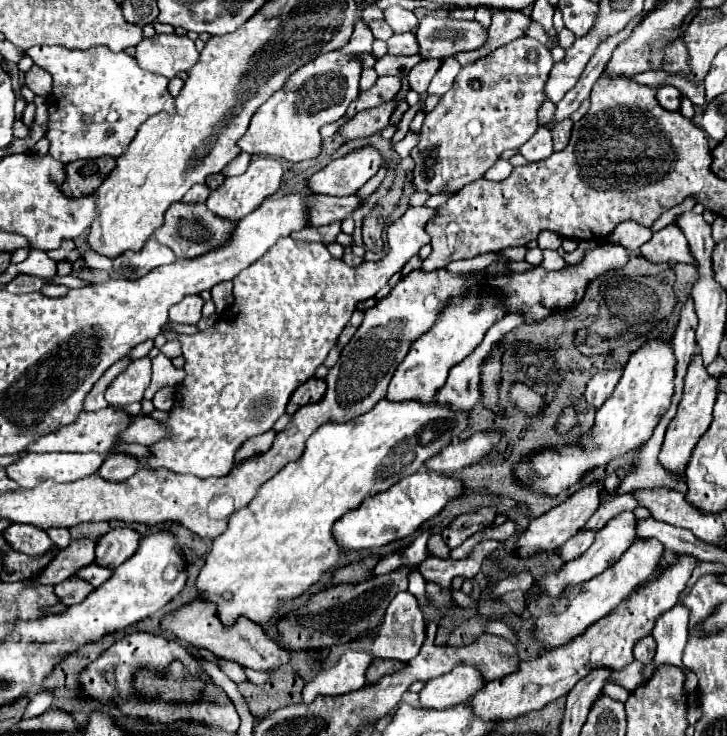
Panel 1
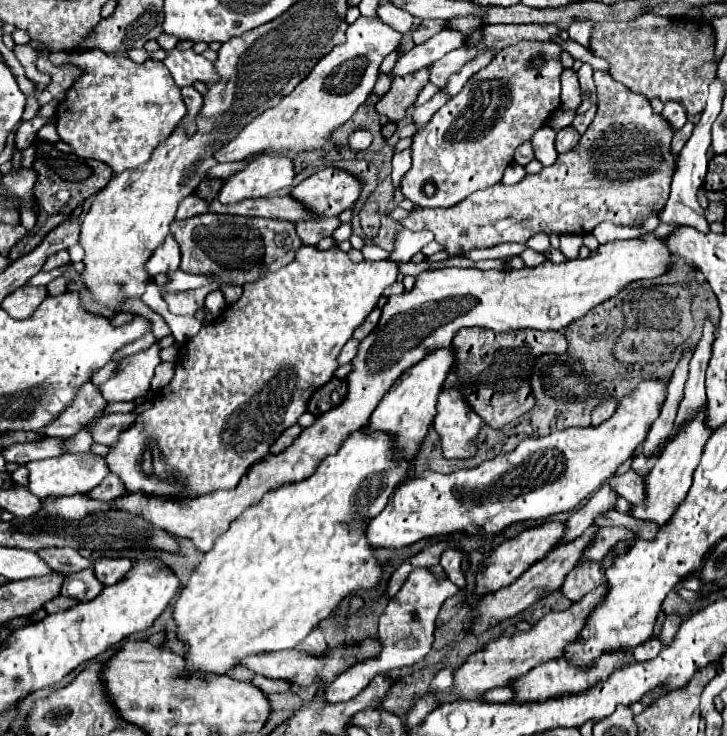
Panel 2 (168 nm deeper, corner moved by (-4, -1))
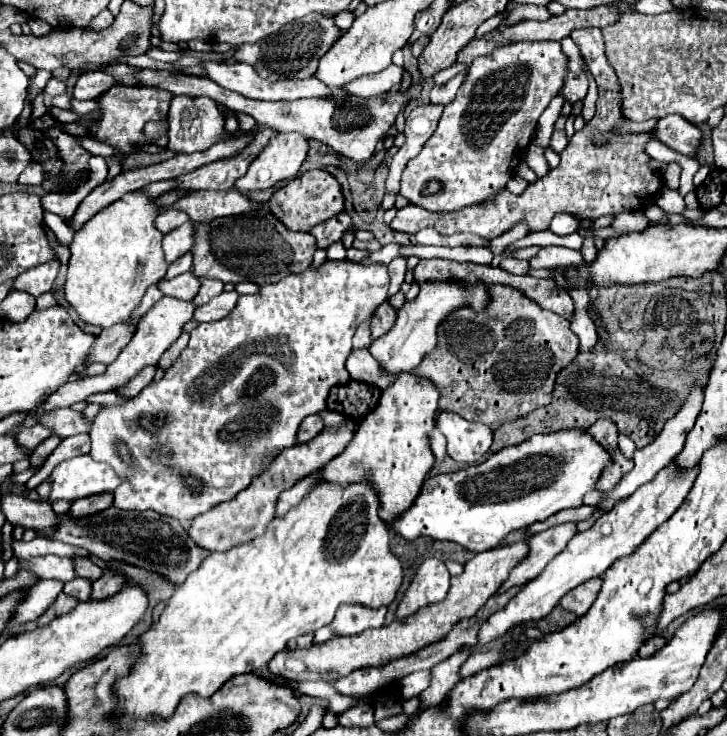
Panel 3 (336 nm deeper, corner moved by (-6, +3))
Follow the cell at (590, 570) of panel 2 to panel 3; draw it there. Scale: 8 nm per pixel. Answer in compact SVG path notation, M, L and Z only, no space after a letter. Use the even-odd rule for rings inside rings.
M591 579L591 581L587 581L587 583L579 585L579 589L569 591L567 597L563 597L559 605L561 605L565 611L571 611L571 613L575 613L577 617L581 617L583 613L587 613L587 611L591 609L591 605L593 605L593 601L595 601L599 589L601 589L601 579Z

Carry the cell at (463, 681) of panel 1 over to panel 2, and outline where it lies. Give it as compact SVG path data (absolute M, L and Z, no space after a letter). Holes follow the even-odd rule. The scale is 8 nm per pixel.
M607 583L593 589L593 593L587 593L581 601L573 603L569 609L559 611L559 613L547 613L529 631L517 631L513 637L499 637L497 641L491 641L485 649L473 653L463 665L459 665L455 669L453 687L451 687L455 699L483 701L483 695L489 689L503 687L511 679L525 675L529 669L533 669L549 659L565 655L565 647L581 635L581 629L585 627L589 613L605 599L605 593L607 593Z

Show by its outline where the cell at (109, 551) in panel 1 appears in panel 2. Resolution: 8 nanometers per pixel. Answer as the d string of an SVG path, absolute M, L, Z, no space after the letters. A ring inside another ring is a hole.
M101 557L95 561L93 571L97 575L97 579L103 585L113 585L117 583L129 569L133 567L133 561L127 557L119 557L119 559L109 559L109 557Z

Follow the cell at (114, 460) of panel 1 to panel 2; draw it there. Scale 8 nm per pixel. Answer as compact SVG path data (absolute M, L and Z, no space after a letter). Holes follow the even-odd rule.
M109 473L97 489L89 491L89 497L97 497L101 501L113 501L125 493L125 485L121 485L121 479L115 473Z

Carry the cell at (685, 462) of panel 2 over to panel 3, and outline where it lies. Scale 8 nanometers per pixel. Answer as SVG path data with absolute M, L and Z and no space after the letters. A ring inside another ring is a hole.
M671 463L669 467L661 469L653 481L641 485L631 497L627 497L625 501L615 505L589 531L575 535L567 543L563 553L559 553L547 565L547 569L543 569L543 573L539 577L535 577L525 587L521 587L521 591L505 605L505 609L493 613L481 625L479 643L487 645L487 643L503 637L505 633L509 633L513 627L547 617L565 593L569 593L571 589L579 587L581 583L585 583L589 579L601 577L615 561L631 555L661 523L665 523L681 507L681 503L685 501L687 493L693 487L697 471L699 469L691 469L689 473L685 473L685 471L679 471L679 467L675 467Z

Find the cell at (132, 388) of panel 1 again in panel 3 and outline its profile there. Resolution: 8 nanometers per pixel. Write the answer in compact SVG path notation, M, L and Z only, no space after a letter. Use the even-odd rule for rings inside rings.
M161 297L159 303L155 303L139 321L133 339L129 341L129 345L119 353L119 357L107 367L107 371L103 375L97 377L85 377L85 379L75 379L75 381L67 381L67 385L63 385L63 389L59 389L59 393L51 395L45 405L41 405L35 413L35 417L39 419L45 413L51 413L57 407L71 407L77 401L85 401L89 395L95 393L103 393L103 391L113 391L121 385L125 385L131 377L135 377L143 367L147 365L157 365L157 361L161 359L161 355L169 349L169 345L173 341L179 339L183 325L187 321L193 319L193 311L195 311L195 303L193 301L179 301L175 297Z

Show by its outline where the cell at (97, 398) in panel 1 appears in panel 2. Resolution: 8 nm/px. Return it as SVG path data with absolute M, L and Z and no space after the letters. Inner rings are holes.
M83 385L77 393L73 405L57 417L57 421L49 423L45 427L45 435L51 437L73 437L77 435L85 423L89 423L97 413L101 413L107 407L107 401L101 397L99 387L95 385Z

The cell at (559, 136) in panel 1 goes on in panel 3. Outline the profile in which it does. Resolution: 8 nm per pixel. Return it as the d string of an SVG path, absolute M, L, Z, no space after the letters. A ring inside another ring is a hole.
M553 131L553 137L549 141L549 149L553 149L555 153L561 153L567 147L567 137L565 131Z

